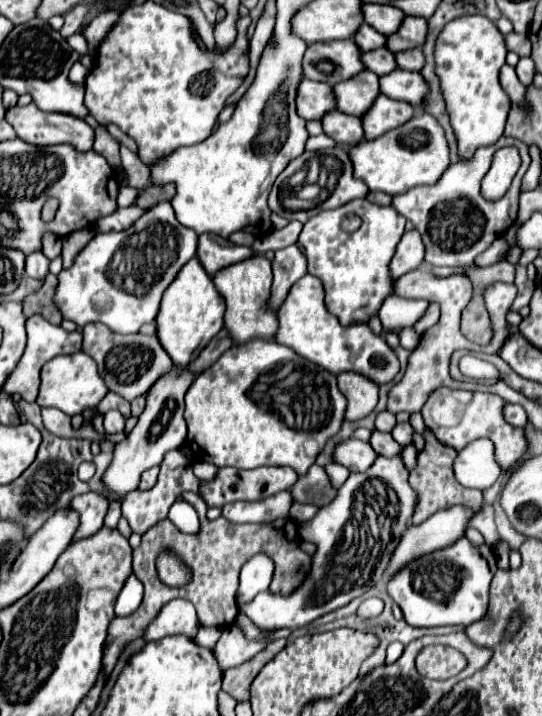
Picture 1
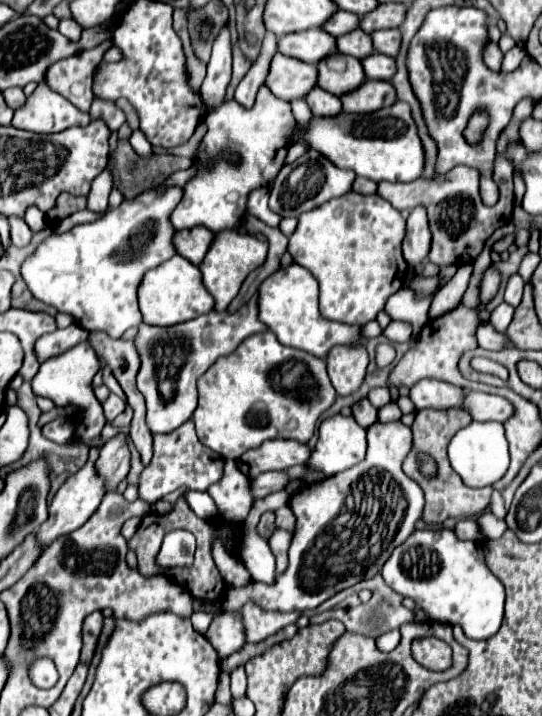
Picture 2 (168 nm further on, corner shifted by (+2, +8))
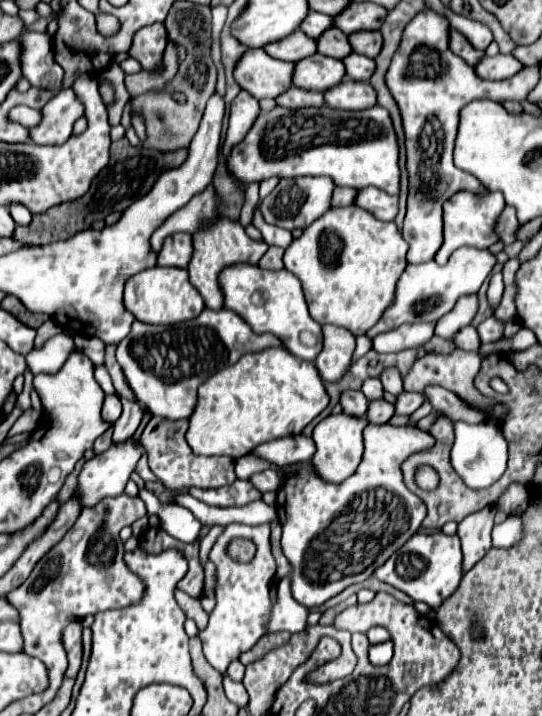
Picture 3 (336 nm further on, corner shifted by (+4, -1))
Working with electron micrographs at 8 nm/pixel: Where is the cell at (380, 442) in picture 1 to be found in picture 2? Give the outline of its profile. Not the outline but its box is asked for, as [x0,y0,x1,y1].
[352,400,378,428]

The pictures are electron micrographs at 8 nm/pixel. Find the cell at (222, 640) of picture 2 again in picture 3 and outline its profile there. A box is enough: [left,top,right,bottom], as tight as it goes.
[200,523,276,673]

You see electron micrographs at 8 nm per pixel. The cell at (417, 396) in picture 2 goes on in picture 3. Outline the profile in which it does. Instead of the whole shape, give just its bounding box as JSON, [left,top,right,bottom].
[394,391,422,415]

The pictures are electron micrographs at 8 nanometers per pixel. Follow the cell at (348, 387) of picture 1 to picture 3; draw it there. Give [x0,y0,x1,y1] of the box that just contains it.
[314,325,356,381]

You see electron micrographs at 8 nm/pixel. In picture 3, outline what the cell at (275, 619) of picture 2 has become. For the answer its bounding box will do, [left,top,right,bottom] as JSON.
[268,577,308,633]

